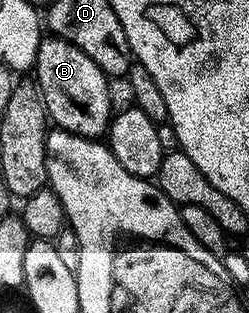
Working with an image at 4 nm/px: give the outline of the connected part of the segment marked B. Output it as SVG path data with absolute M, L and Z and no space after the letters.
M48 35L41 40L34 64L34 80L44 101L47 120L55 128L79 137L103 138L114 116L114 108L112 93L108 90L109 78L100 70L98 63L94 63L90 55L78 51L78 47L70 42Z

